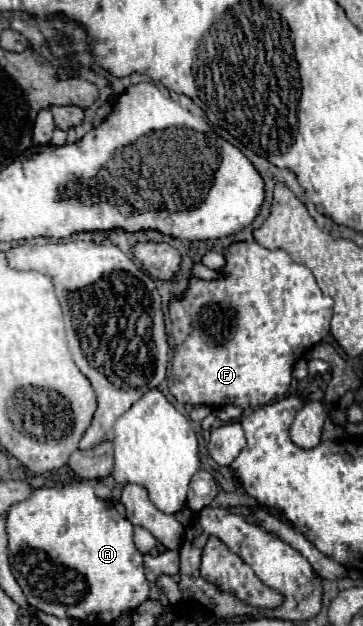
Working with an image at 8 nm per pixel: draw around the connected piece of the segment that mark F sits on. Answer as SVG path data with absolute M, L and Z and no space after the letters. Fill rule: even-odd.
M237 242L231 244L225 250L227 256L227 266L223 268L227 272L225 278L219 280L199 280L199 278L191 278L189 282L189 290L185 294L183 300L171 300L169 304L169 318L171 318L171 330L173 330L173 340L175 340L175 348L173 348L173 370L169 376L169 392L175 396L177 402L181 404L203 404L203 406L211 406L211 408L223 408L227 404L235 404L243 410L249 408L257 408L263 404L269 404L275 400L281 400L291 384L291 372L293 366L297 362L297 356L301 356L303 352L307 352L313 344L319 344L327 334L329 334L329 322L333 316L333 300L331 296L323 294L311 274L311 270L303 264L297 264L291 260L291 256L283 250L267 250L263 246L259 246L257 242Z

